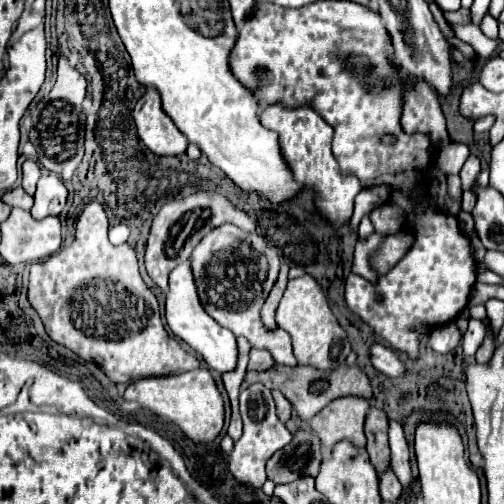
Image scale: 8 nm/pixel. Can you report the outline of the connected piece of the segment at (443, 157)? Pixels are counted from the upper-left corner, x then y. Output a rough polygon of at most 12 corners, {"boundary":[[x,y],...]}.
{"boundary":[[448,142],[438,156],[442,174],[458,174],[470,150]]}

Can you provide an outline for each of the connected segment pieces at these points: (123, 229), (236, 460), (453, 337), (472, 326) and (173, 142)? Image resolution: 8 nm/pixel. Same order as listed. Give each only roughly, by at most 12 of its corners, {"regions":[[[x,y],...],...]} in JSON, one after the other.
{"regions":[[[128,226],[109,229],[108,238],[120,246],[128,240]],[[264,384],[240,394],[244,434],[228,470],[262,488],[266,460],[292,440]],[[454,322],[436,326],[428,346],[440,354],[456,350],[460,332]],[[472,318],[462,342],[464,354],[474,356],[486,336],[484,324]],[[156,88],[136,102],[138,136],[158,156],[188,140],[162,110]]]}

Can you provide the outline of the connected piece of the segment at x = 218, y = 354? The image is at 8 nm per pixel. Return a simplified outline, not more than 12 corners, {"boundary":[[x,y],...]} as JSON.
{"boundary":[[190,262],[170,272],[166,322],[210,368],[236,366],[236,338],[210,318]]}

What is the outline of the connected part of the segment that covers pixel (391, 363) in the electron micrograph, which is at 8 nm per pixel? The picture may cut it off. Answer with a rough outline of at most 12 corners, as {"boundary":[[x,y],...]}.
{"boundary":[[370,346],[372,366],[386,376],[402,376],[404,364],[394,350]]}

